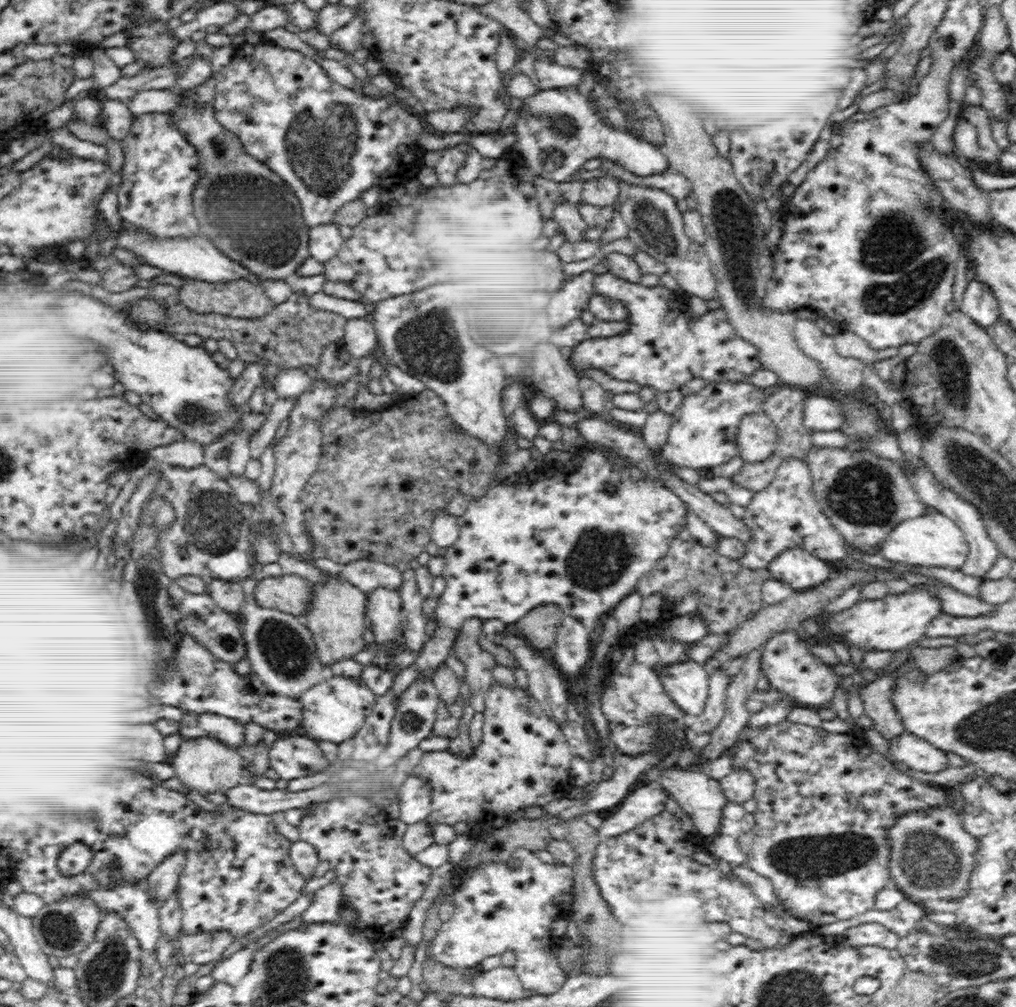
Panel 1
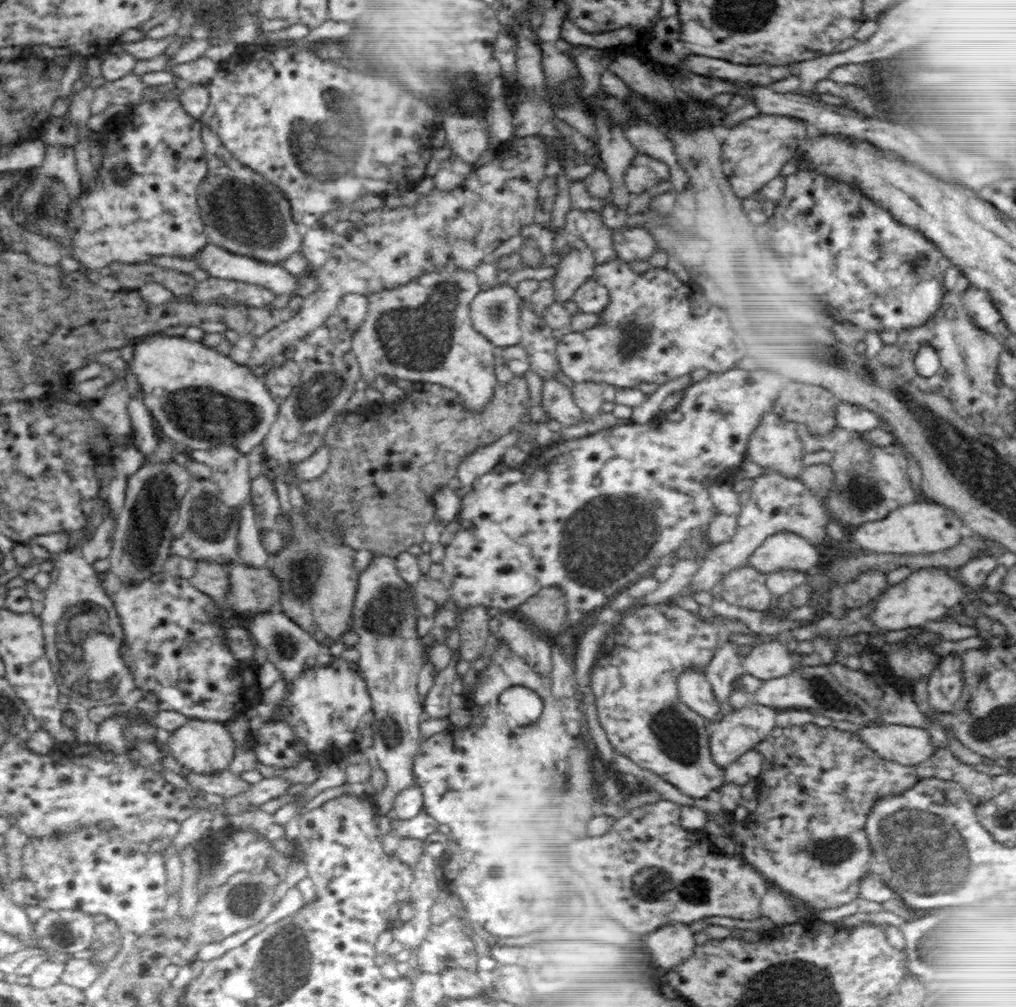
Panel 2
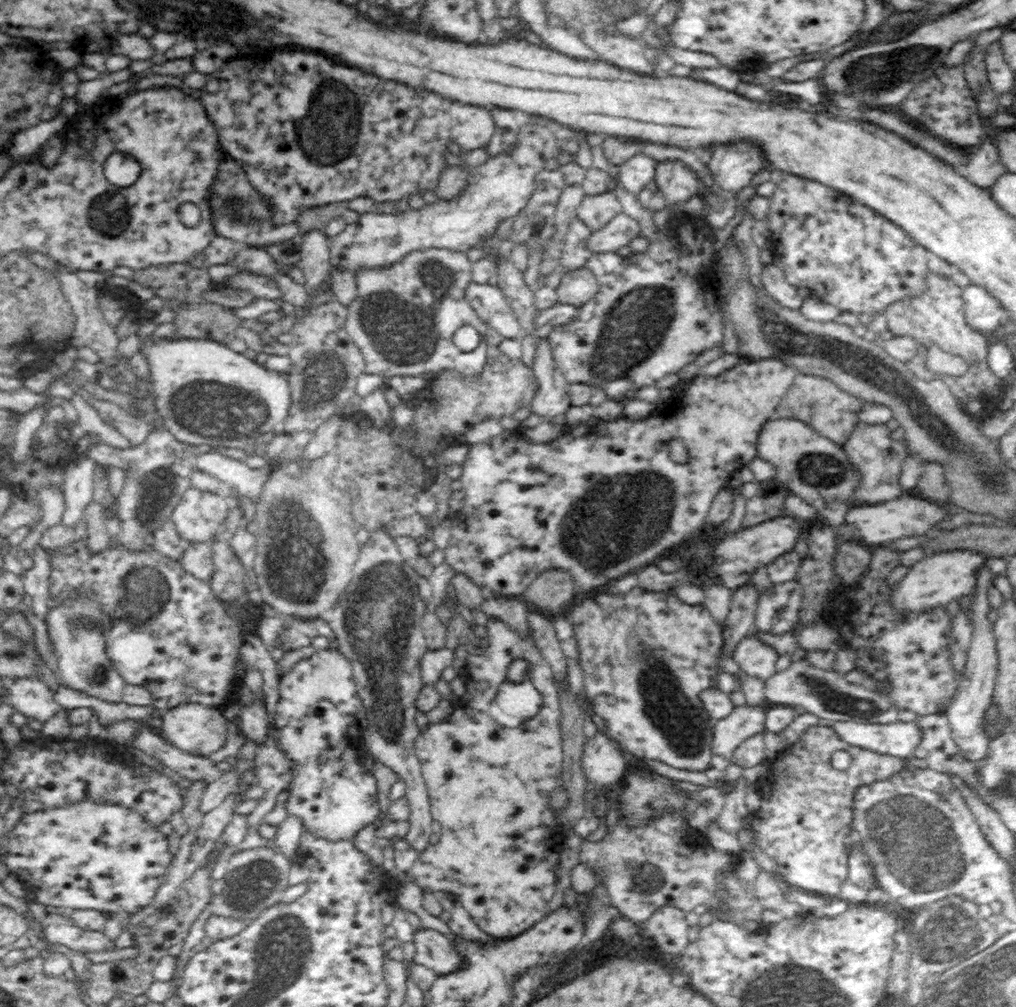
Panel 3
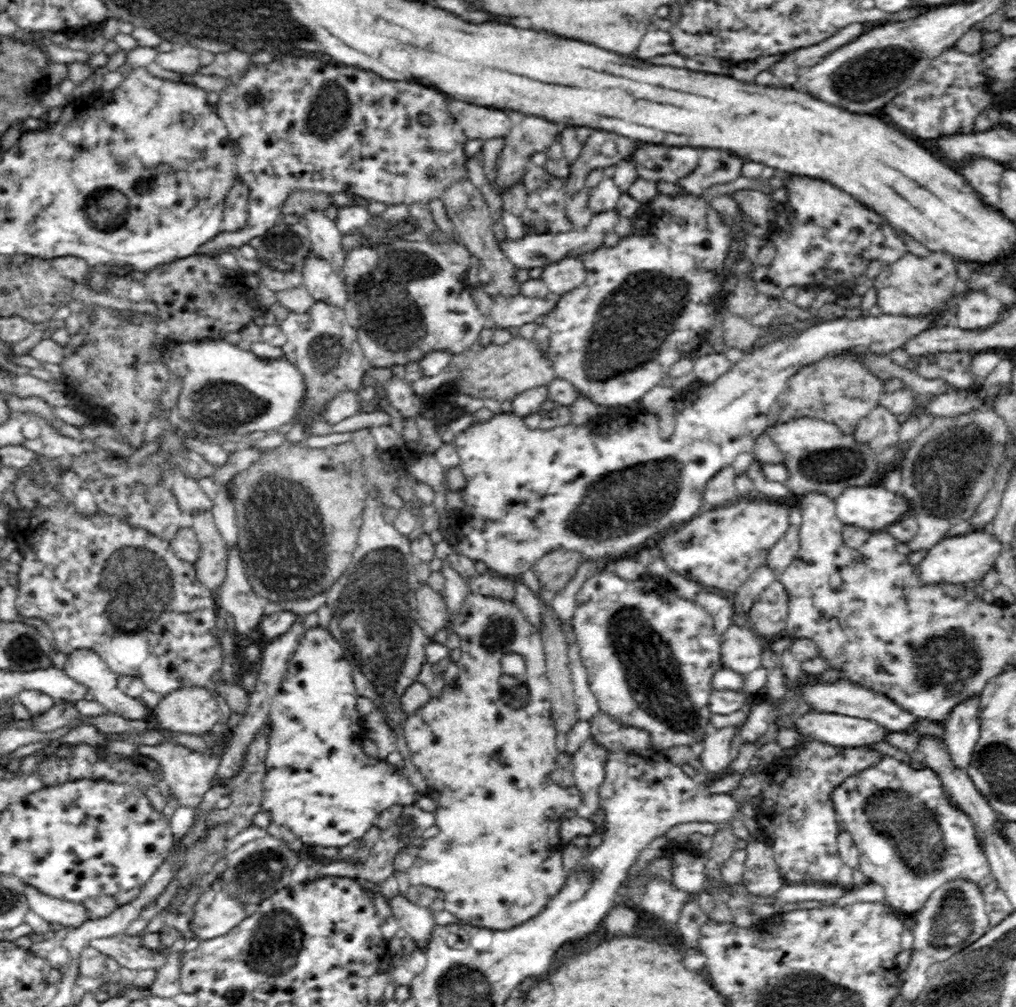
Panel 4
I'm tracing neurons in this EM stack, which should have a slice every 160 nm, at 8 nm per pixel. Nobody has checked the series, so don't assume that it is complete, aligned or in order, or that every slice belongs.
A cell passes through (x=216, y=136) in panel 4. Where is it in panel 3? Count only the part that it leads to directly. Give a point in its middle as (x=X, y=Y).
(x=71, y=213)

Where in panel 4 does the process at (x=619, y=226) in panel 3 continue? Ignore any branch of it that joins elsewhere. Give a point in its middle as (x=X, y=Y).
(x=539, y=250)

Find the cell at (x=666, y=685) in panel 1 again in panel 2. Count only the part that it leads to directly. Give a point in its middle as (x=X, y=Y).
(x=695, y=691)

